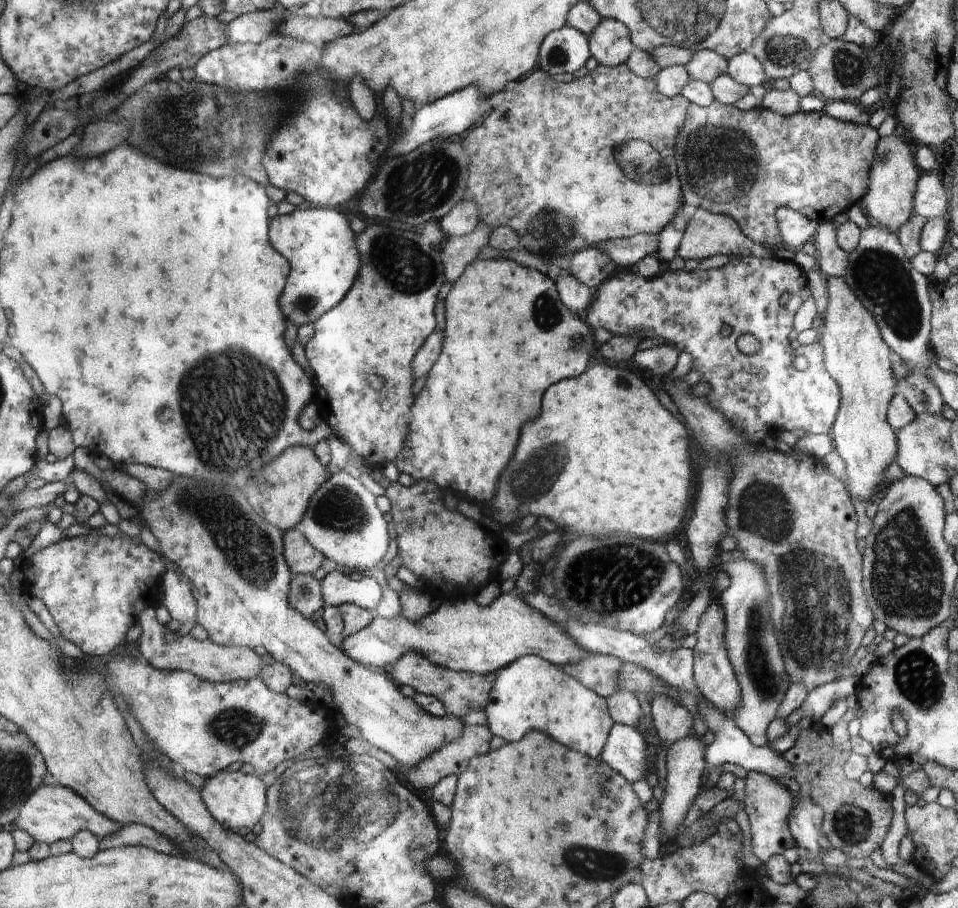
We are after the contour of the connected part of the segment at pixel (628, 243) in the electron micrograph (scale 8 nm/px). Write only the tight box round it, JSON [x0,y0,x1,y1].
[593,234,658,266]

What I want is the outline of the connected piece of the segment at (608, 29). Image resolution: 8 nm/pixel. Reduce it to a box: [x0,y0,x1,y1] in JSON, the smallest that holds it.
[587,18,634,68]

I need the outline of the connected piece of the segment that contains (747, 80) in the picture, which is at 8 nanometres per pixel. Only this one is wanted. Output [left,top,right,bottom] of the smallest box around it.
[726,52,768,89]

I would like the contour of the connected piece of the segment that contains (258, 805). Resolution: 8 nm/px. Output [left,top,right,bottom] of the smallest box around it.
[200,771,266,837]

